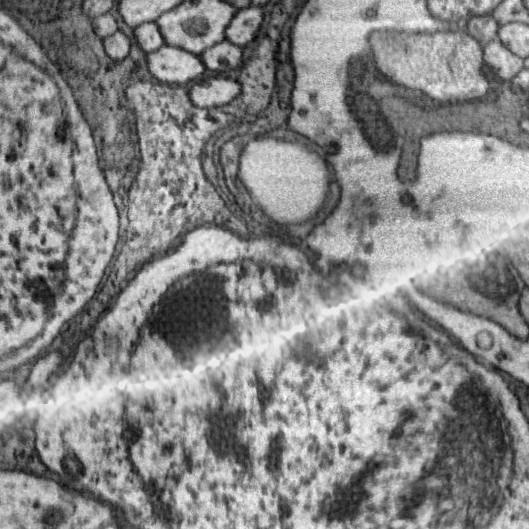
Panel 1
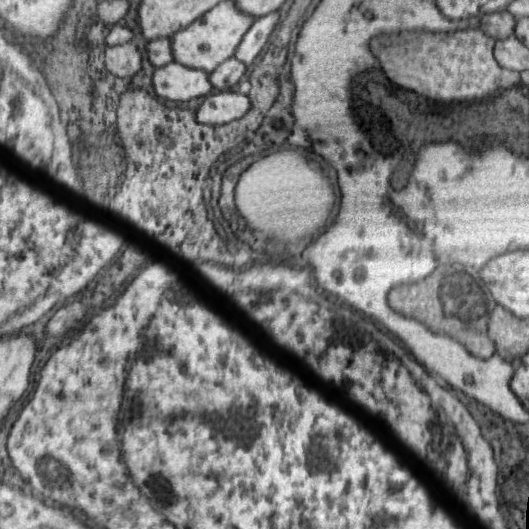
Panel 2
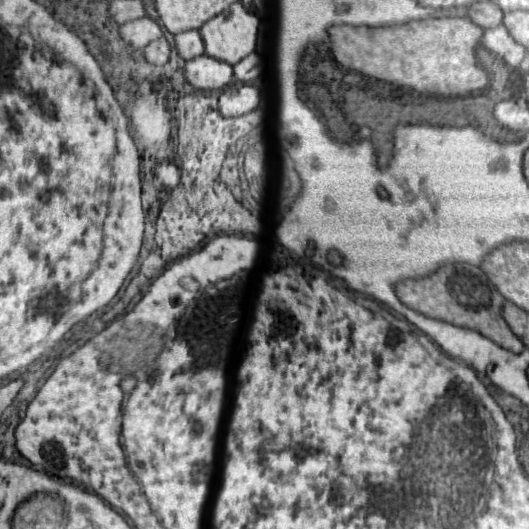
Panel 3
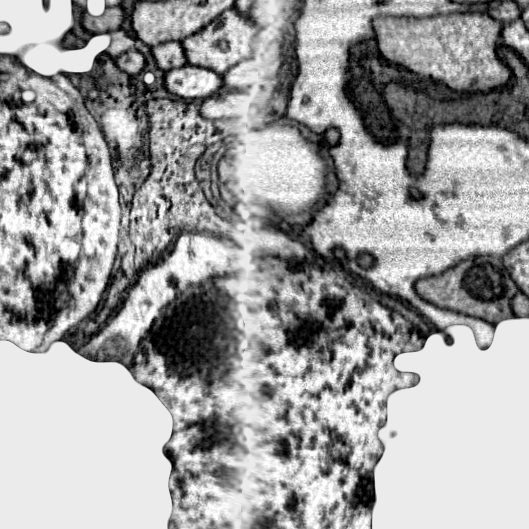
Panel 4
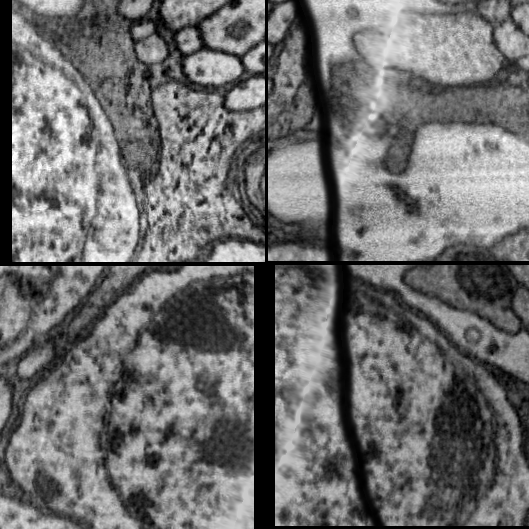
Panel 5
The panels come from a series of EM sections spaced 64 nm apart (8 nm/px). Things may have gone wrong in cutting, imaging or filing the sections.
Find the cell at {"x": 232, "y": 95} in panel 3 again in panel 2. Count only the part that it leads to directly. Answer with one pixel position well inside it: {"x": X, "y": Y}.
{"x": 221, "y": 108}

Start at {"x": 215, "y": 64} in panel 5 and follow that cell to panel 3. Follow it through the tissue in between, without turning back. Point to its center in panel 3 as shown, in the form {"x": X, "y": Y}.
{"x": 205, "y": 73}

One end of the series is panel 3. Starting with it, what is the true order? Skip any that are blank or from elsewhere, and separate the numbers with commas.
3, 4, 1, 5, 2

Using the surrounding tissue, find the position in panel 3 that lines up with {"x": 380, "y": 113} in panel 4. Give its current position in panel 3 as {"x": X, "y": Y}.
{"x": 341, "y": 117}

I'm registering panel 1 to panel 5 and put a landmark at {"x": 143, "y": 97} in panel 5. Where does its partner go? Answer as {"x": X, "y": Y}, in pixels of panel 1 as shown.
{"x": 115, "y": 91}

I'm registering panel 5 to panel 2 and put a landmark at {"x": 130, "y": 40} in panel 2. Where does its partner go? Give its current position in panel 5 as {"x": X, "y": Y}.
{"x": 164, "y": 28}

